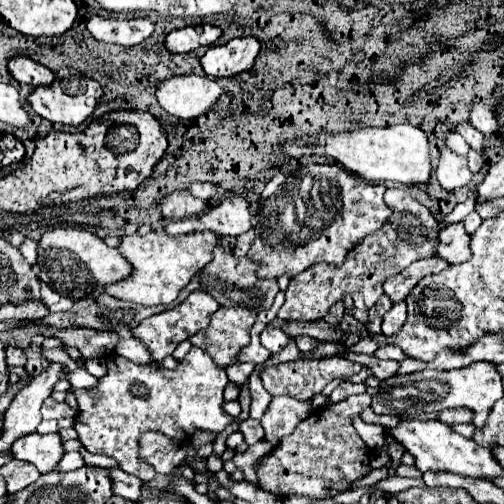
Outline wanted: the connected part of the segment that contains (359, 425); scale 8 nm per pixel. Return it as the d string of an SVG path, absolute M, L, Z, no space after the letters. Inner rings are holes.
M359 416L354 417L353 425L356 432L372 450L381 449L386 443L384 429L375 424L365 423Z

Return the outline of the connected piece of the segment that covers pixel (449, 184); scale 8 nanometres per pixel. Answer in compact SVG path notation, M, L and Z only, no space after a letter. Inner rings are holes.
M448 147L440 149L440 159L436 167L436 179L446 191L454 191L472 183L472 171L466 165L466 157L452 153Z

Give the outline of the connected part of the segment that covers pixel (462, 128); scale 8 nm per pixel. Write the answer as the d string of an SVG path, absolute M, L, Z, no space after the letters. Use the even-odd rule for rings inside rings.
M462 123L462 125L458 125L456 131L466 139L466 143L468 143L472 149L482 151L482 147L484 147L484 135L482 135L480 131L476 131L470 123Z

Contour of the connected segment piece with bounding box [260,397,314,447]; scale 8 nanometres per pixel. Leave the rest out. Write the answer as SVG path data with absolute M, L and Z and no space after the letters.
M274 397L268 411L260 419L264 431L266 431L266 441L276 447L282 437L290 435L296 425L312 413L310 401L300 401L292 397Z

